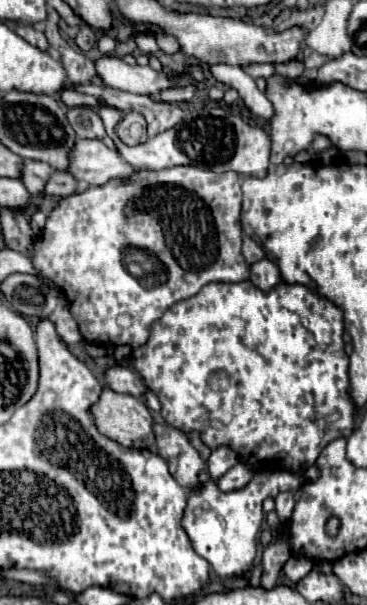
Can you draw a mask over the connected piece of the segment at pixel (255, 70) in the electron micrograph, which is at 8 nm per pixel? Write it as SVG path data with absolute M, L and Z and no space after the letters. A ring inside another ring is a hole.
M247 64L243 70L253 78L269 78L275 74L271 64Z

